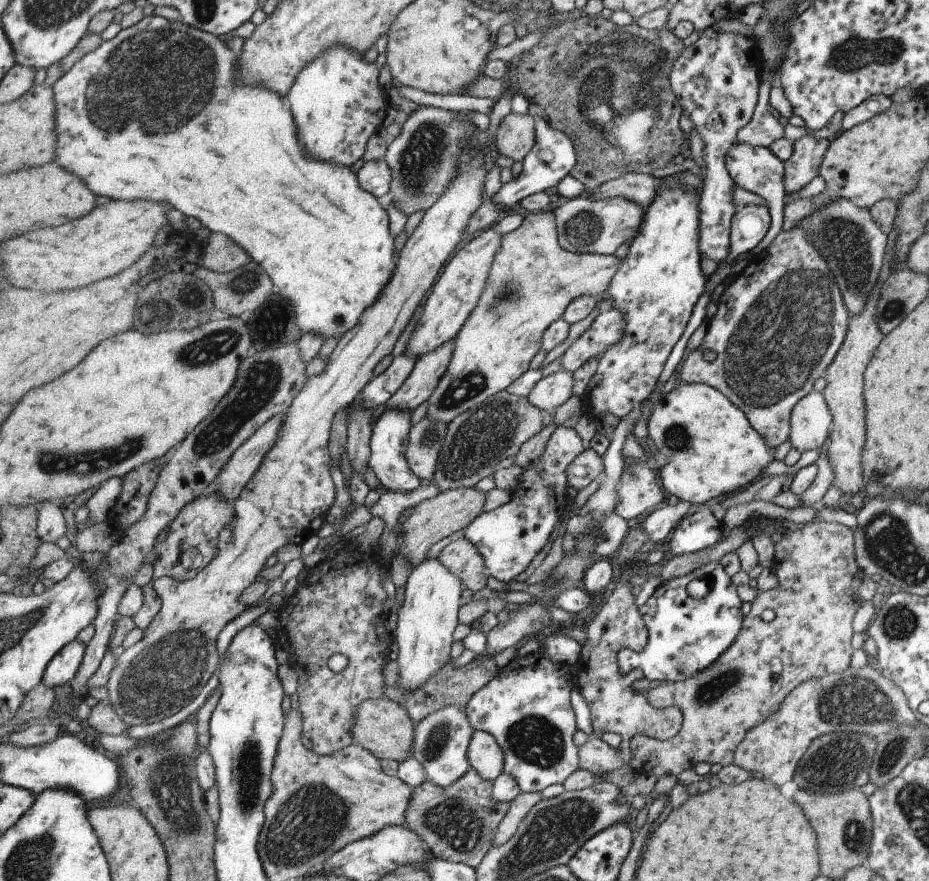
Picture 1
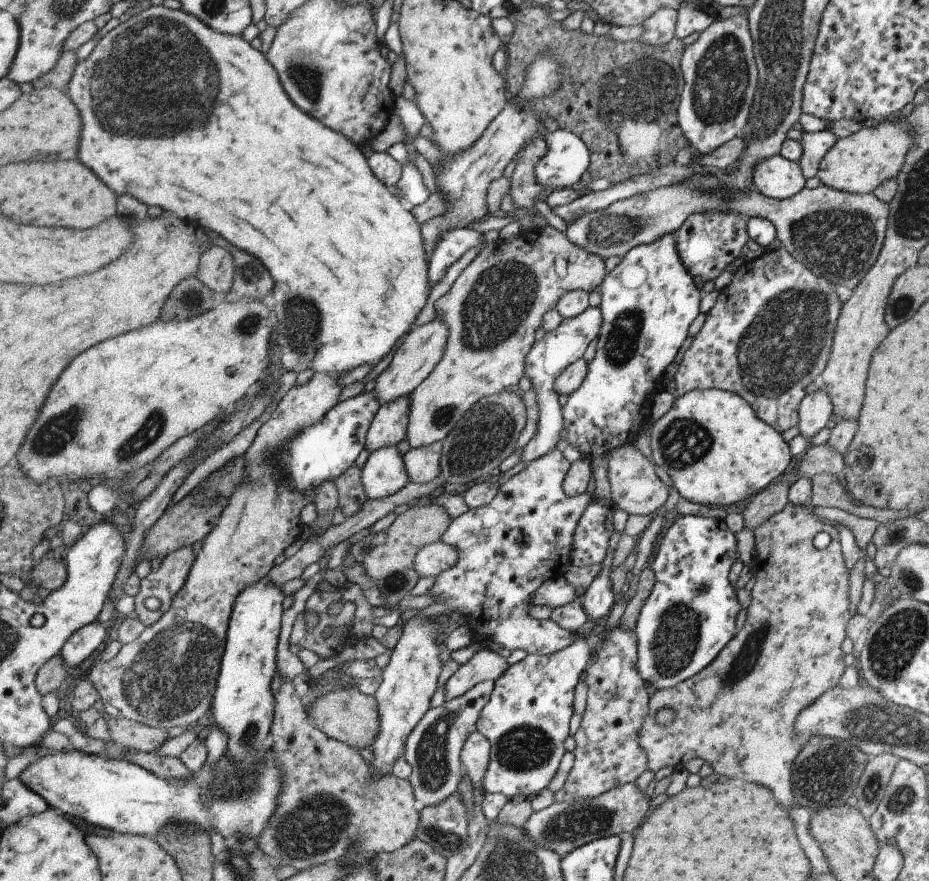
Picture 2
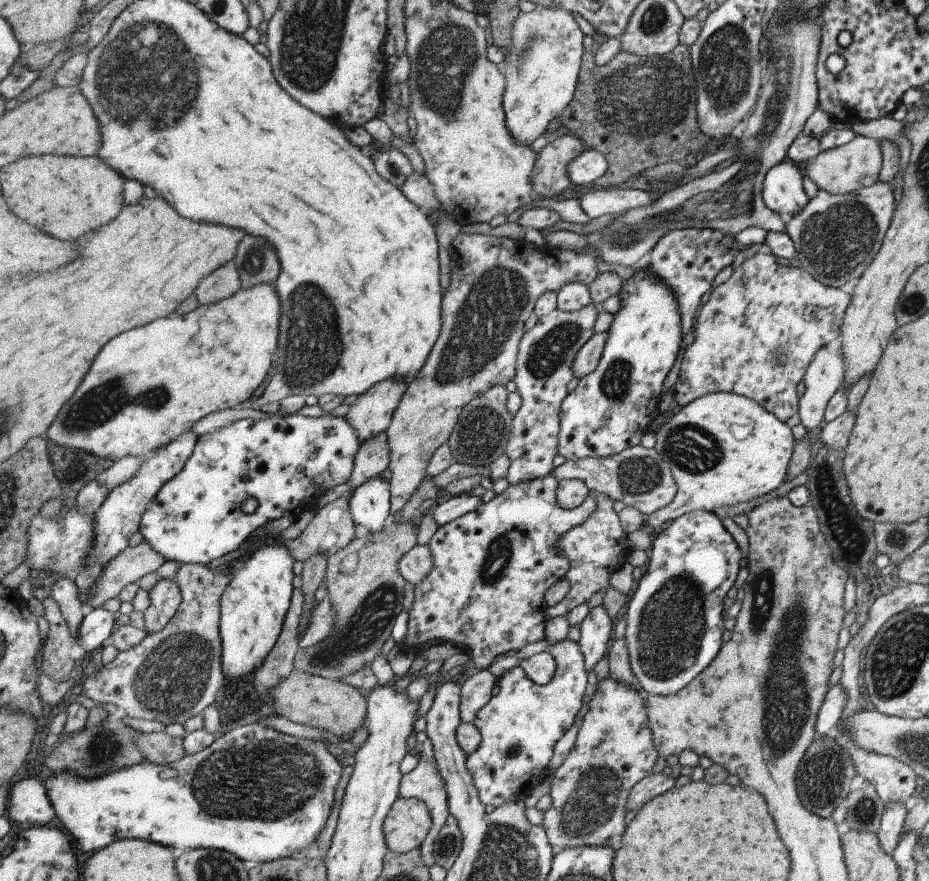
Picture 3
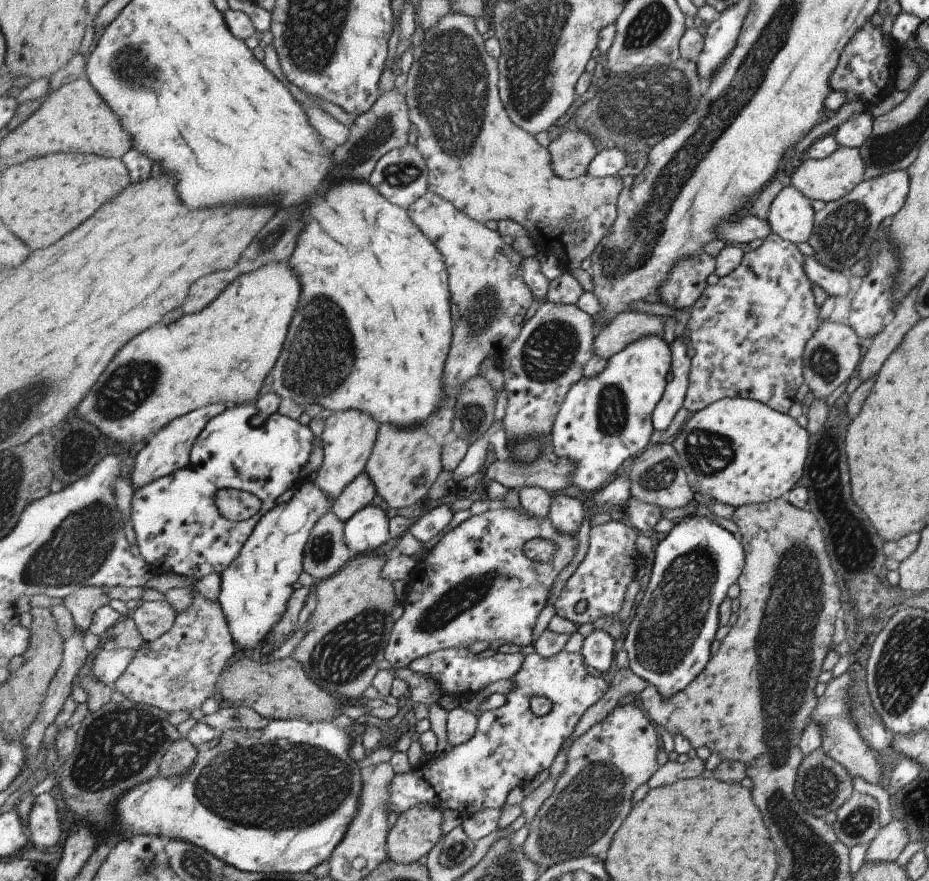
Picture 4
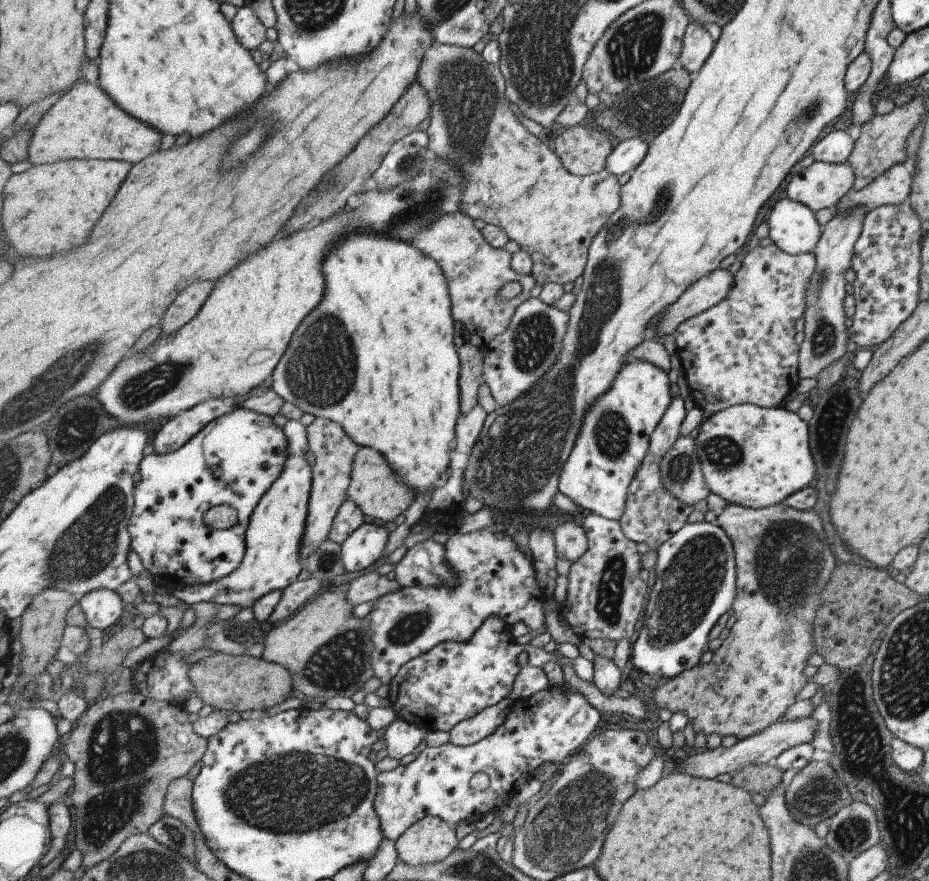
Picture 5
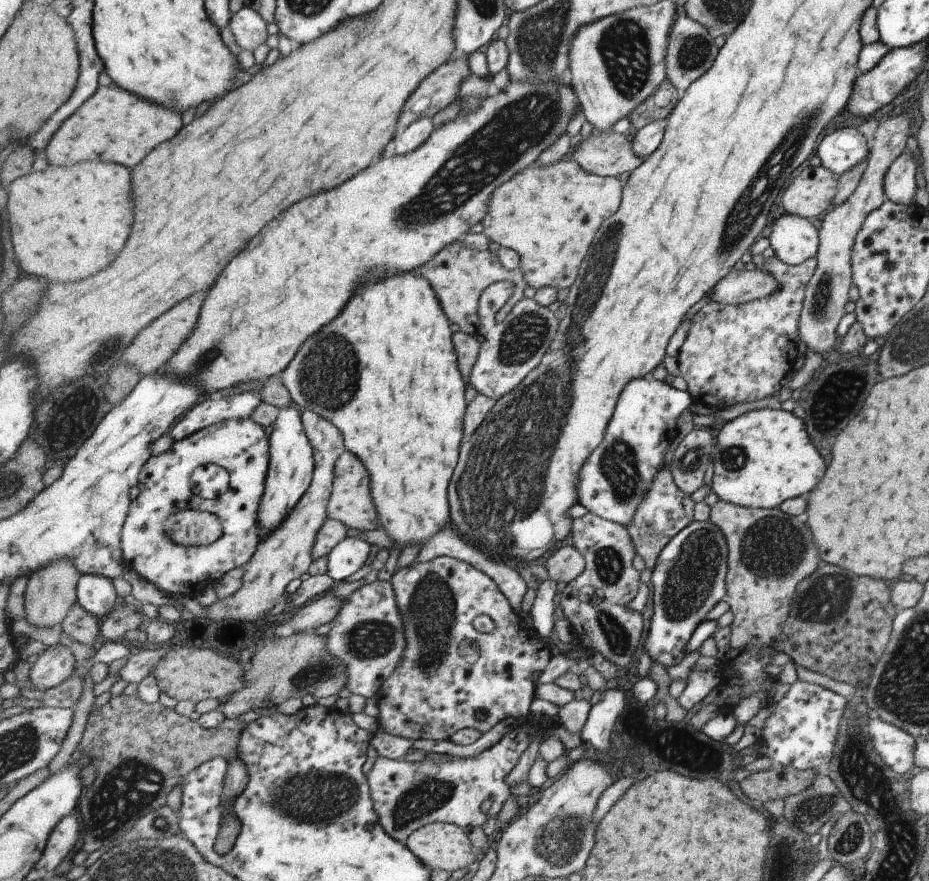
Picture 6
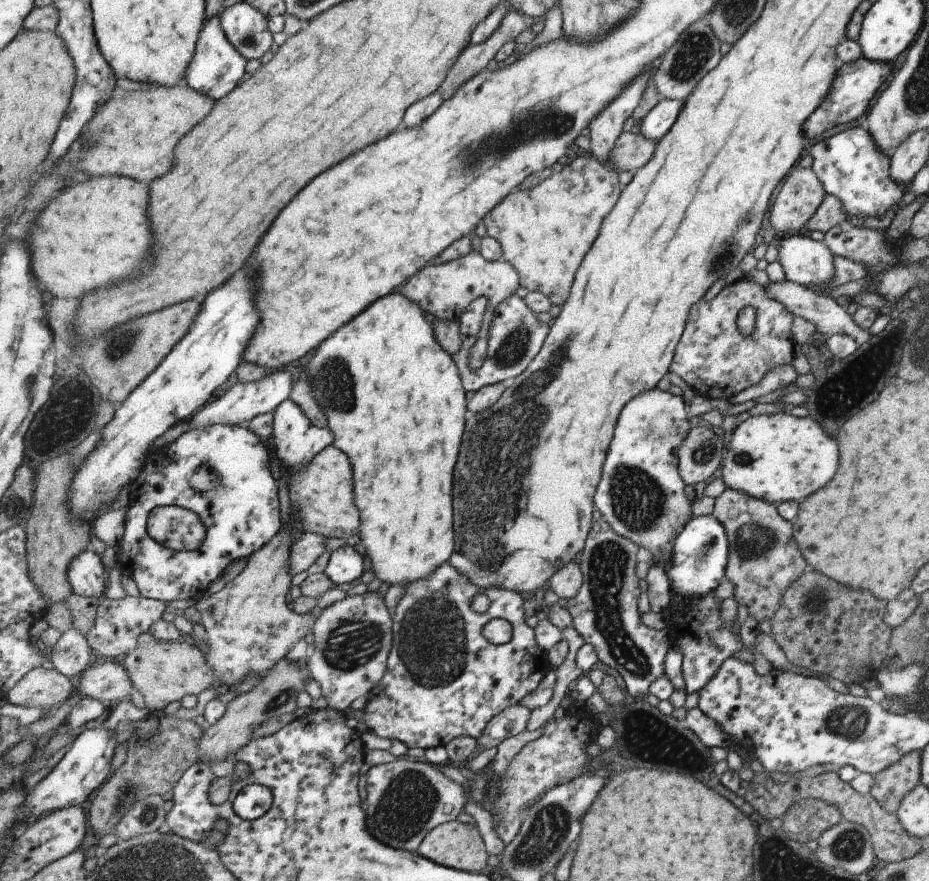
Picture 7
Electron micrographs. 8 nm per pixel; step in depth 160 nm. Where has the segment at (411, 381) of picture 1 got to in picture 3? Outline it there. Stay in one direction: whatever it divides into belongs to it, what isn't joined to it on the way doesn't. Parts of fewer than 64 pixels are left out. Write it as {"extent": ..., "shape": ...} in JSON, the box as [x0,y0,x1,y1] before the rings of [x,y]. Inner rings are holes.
{"extent":[347,430,391,497],"shape":[[[387,430],[363,442],[358,457],[355,458],[353,473],[347,480],[351,497],[355,496],[357,488],[363,488],[367,484],[367,480],[380,476],[387,470],[389,458],[391,458],[391,446],[389,446]]]}

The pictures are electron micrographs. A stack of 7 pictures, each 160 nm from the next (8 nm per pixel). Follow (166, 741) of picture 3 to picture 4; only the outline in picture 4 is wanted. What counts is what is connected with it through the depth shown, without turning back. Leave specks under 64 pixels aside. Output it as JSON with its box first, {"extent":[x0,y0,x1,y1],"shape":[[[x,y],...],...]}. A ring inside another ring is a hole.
{"extent":[160,736,198,777],"shape":[[[187,736],[179,737],[163,755],[160,774],[166,777],[181,774],[198,759],[198,753],[198,748]]]}

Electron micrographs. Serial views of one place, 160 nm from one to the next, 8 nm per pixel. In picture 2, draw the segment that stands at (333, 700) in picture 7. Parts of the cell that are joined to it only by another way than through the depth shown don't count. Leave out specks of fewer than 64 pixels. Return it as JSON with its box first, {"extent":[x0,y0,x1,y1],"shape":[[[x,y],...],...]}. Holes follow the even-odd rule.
{"extent":[429,444,594,655],"shape":[[[563,444],[563,445],[562,445],[562,446],[559,446],[559,447],[555,447],[555,448],[554,448],[554,449],[553,449],[553,450],[550,450],[550,453],[547,453],[547,454],[546,454],[546,455],[543,455],[543,456],[542,456],[542,457],[539,457],[539,458],[538,458],[538,459],[537,459],[537,460],[534,460],[534,462],[533,462],[533,463],[531,463],[531,464],[529,464],[529,466],[527,466],[527,467],[525,467],[525,468],[524,468],[524,469],[523,469],[523,470],[522,470],[522,471],[519,471],[519,472],[518,472],[518,473],[516,473],[516,474],[514,474],[514,475],[513,475],[513,476],[512,476],[512,477],[510,477],[510,478],[508,478],[508,479],[507,479],[507,480],[506,480],[506,481],[505,481],[505,482],[504,482],[504,483],[503,483],[503,484],[502,484],[502,485],[501,485],[501,486],[500,486],[500,491],[499,491],[499,492],[498,492],[498,493],[497,493],[497,496],[496,496],[496,497],[495,497],[495,500],[494,500],[494,501],[493,501],[493,502],[491,502],[491,504],[488,504],[488,505],[483,505],[483,506],[482,506],[482,507],[477,507],[477,508],[476,508],[476,509],[473,509],[473,508],[471,508],[471,509],[469,509],[469,512],[466,512],[466,513],[465,513],[465,514],[462,514],[462,515],[461,515],[461,516],[458,516],[458,517],[457,517],[457,518],[456,518],[456,519],[455,519],[455,520],[454,520],[454,521],[453,521],[453,522],[452,522],[452,525],[451,525],[451,526],[450,526],[450,527],[449,527],[449,528],[448,528],[448,529],[447,529],[447,532],[446,532],[446,533],[445,533],[445,534],[444,534],[444,535],[443,535],[443,538],[442,538],[442,540],[443,540],[443,541],[445,541],[445,542],[446,542],[446,543],[447,543],[447,544],[450,544],[450,545],[451,545],[451,546],[454,546],[454,547],[455,547],[455,548],[457,548],[457,550],[458,550],[458,551],[459,551],[459,552],[460,552],[460,559],[459,559],[459,563],[457,563],[457,566],[454,566],[454,567],[453,567],[453,568],[450,568],[450,569],[449,569],[449,570],[446,570],[446,571],[443,571],[443,572],[442,572],[442,573],[441,573],[441,574],[440,574],[440,575],[438,575],[438,576],[437,576],[437,578],[436,578],[436,579],[435,579],[435,583],[434,583],[434,586],[433,586],[433,588],[432,588],[432,589],[431,589],[431,591],[430,591],[430,592],[429,592],[429,594],[439,594],[439,602],[436,602],[436,603],[441,603],[441,604],[447,604],[447,605],[448,605],[448,606],[449,606],[449,607],[451,607],[451,609],[452,609],[452,612],[451,612],[451,615],[449,615],[449,616],[446,616],[446,617],[450,617],[450,616],[452,616],[452,615],[454,615],[454,616],[457,616],[457,617],[459,617],[459,624],[461,624],[461,623],[464,623],[464,622],[467,622],[467,623],[469,623],[469,624],[470,624],[470,627],[471,627],[471,628],[472,628],[472,631],[473,631],[473,632],[474,632],[474,638],[477,638],[477,639],[480,639],[480,641],[481,641],[481,642],[484,642],[484,641],[485,641],[485,640],[486,640],[486,639],[487,639],[487,641],[489,641],[489,642],[493,642],[493,643],[494,643],[494,644],[495,644],[495,646],[496,646],[496,647],[497,647],[497,648],[507,648],[507,649],[508,649],[508,650],[509,650],[509,651],[510,651],[510,652],[513,652],[513,651],[514,651],[514,650],[515,650],[515,649],[523,649],[523,650],[526,650],[526,651],[527,651],[527,652],[528,652],[528,653],[529,653],[529,654],[536,654],[536,655],[552,655],[552,654],[555,654],[555,653],[561,653],[561,652],[562,652],[562,650],[565,650],[565,649],[566,649],[566,648],[567,648],[567,647],[568,647],[568,646],[571,646],[571,644],[573,644],[573,643],[574,643],[574,642],[575,642],[575,639],[577,639],[577,638],[578,638],[578,634],[579,634],[579,633],[578,633],[578,632],[572,632],[572,631],[571,631],[571,630],[567,630],[567,629],[565,629],[565,628],[561,628],[561,626],[559,626],[559,624],[555,624],[555,622],[552,622],[552,621],[551,621],[551,620],[549,620],[549,619],[538,619],[538,618],[535,618],[535,617],[532,617],[532,616],[531,616],[531,615],[530,615],[530,608],[531,608],[531,607],[533,607],[533,606],[534,606],[534,605],[533,605],[533,604],[532,604],[532,602],[531,602],[531,595],[534,595],[534,594],[535,594],[535,593],[536,593],[536,592],[537,592],[537,591],[538,591],[538,588],[539,588],[539,587],[540,587],[540,586],[541,586],[541,585],[542,585],[542,584],[543,584],[543,583],[546,583],[546,582],[547,582],[547,581],[550,581],[550,580],[551,580],[551,579],[556,579],[556,578],[559,578],[559,577],[562,577],[562,576],[565,576],[565,574],[567,574],[567,572],[569,572],[569,568],[571,568],[571,565],[573,565],[573,564],[572,564],[572,562],[571,562],[571,549],[572,549],[572,546],[573,546],[573,545],[574,545],[574,534],[575,534],[575,529],[576,529],[576,528],[577,528],[577,527],[578,527],[578,526],[579,526],[579,519],[580,519],[580,518],[581,518],[581,517],[582,517],[582,516],[583,516],[583,513],[585,513],[585,512],[586,512],[586,510],[587,510],[587,507],[588,507],[588,506],[589,506],[589,503],[590,503],[590,502],[591,502],[591,499],[592,499],[592,498],[593,498],[593,496],[594,496],[594,494],[592,494],[592,495],[586,495],[586,494],[585,494],[585,495],[579,495],[579,496],[578,496],[578,497],[571,497],[571,496],[570,496],[570,495],[568,495],[568,494],[567,494],[567,493],[566,493],[566,490],[565,490],[565,480],[566,480],[566,474],[567,474],[567,473],[569,473],[569,472],[570,472],[570,468],[571,468],[571,465],[572,465],[572,462],[569,462],[569,460],[567,460],[567,458],[565,458],[565,454],[563,454],[563,448],[564,448],[564,447],[565,447],[565,444]]]}

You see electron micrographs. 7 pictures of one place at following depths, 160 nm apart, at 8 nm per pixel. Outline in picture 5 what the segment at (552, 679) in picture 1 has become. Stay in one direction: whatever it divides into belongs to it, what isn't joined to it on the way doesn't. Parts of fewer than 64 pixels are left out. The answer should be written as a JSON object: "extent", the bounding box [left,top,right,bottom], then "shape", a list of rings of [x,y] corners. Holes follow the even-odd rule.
{"extent":[376,682,601,840],"shape":[[[567,682],[561,683],[560,685],[551,685],[539,692],[533,694],[529,698],[524,698],[521,700],[516,700],[511,706],[508,715],[506,716],[506,721],[494,730],[489,736],[486,736],[483,740],[476,742],[474,745],[459,746],[455,743],[449,741],[447,744],[441,745],[440,747],[429,747],[426,746],[423,751],[418,754],[418,757],[411,761],[406,766],[398,766],[392,771],[386,771],[379,773],[378,776],[378,797],[376,798],[376,811],[379,815],[380,822],[382,825],[382,831],[385,836],[389,837],[391,840],[396,840],[407,830],[411,828],[415,823],[423,820],[425,817],[435,815],[436,817],[441,817],[443,820],[447,821],[451,825],[459,824],[459,822],[479,822],[483,820],[483,816],[489,813],[497,813],[499,810],[503,809],[511,798],[515,798],[521,787],[529,782],[532,778],[535,778],[535,772],[541,764],[547,764],[547,762],[553,762],[554,764],[563,765],[567,760],[575,753],[575,750],[579,750],[583,744],[593,738],[593,732],[595,728],[601,724],[601,711],[596,706],[593,706],[589,699],[579,692],[575,687],[572,687]]]}

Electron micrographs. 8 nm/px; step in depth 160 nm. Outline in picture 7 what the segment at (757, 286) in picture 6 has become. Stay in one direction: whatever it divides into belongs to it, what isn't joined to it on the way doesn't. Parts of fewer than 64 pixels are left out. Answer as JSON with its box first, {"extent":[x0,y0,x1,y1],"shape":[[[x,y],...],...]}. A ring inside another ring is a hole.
{"extent":[764,280,870,346],"shape":[[[781,280],[780,282],[770,282],[764,287],[764,294],[766,298],[777,302],[784,310],[787,310],[794,318],[805,318],[808,322],[811,322],[816,327],[816,333],[823,338],[832,336],[833,334],[840,334],[852,337],[856,341],[856,345],[859,346],[866,341],[870,340],[870,334],[865,330],[860,330],[852,320],[852,316],[847,314],[833,298],[826,298],[823,295],[816,295],[814,292],[806,289],[798,283]]]}

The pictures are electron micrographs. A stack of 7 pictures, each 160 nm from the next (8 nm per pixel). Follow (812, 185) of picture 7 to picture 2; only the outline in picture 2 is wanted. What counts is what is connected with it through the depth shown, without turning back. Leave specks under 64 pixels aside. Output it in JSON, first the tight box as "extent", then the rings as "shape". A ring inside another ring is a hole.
{"extent":[816,117,912,193],"shape":[[[905,117],[879,121],[875,126],[861,127],[857,132],[838,138],[818,162],[816,177],[819,184],[846,193],[872,193],[887,179],[895,179],[907,150],[912,145],[912,136]]]}

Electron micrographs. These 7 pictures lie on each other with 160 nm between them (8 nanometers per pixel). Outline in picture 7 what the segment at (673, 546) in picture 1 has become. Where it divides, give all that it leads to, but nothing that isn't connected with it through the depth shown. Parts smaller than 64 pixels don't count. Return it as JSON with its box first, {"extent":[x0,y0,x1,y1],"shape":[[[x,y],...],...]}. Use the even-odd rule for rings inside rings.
{"extent":[668,515,727,605],"shape":[[[712,515],[697,516],[687,522],[687,526],[679,533],[672,551],[668,573],[670,594],[673,605],[687,605],[690,601],[709,595],[709,592],[717,586],[719,580],[723,580],[723,568],[727,562],[727,534],[726,528]]]}

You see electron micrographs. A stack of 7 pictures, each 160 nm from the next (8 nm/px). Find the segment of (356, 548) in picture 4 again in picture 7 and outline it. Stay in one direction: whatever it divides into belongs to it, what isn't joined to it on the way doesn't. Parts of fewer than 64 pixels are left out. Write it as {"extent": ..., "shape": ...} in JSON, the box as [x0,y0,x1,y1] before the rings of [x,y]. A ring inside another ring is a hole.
{"extent":[325,545,366,587],"shape":[[[344,545],[332,554],[325,574],[334,585],[349,587],[360,580],[366,568],[363,556],[353,546]]]}

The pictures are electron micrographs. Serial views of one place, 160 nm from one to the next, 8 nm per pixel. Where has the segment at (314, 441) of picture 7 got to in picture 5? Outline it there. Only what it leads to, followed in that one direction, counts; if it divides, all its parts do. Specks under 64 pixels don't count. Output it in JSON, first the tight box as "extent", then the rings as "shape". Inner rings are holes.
{"extent":[173,419,313,608],"shape":[[[289,419],[282,426],[290,442],[290,458],[282,476],[262,498],[255,509],[248,529],[246,557],[242,565],[219,582],[198,586],[190,590],[173,591],[177,599],[194,605],[203,601],[229,604],[239,608],[251,608],[259,598],[273,590],[284,591],[299,580],[299,574],[305,567],[302,561],[302,543],[310,514],[310,496],[312,493],[313,466],[307,464],[307,448],[310,448],[309,426],[300,420]]]}

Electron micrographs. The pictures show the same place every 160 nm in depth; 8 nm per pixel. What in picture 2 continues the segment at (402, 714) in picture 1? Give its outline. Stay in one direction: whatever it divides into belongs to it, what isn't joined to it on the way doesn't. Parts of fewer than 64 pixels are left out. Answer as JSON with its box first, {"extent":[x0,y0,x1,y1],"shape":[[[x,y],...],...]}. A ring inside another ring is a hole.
{"extent":[305,689,382,749],"shape":[[[341,689],[332,691],[319,701],[305,702],[306,708],[317,726],[332,739],[337,739],[344,744],[356,749],[367,748],[378,739],[382,732],[382,716],[380,715],[378,698],[373,695],[365,695],[357,689]]]}

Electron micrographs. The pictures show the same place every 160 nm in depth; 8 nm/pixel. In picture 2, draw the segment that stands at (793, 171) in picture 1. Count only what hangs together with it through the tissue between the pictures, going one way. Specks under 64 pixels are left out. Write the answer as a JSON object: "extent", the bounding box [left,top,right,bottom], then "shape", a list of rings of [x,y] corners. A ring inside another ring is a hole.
{"extent":[796,130,836,179],"shape":[[[827,130],[814,133],[803,132],[799,141],[802,153],[796,163],[799,165],[804,179],[816,176],[818,162],[836,140],[836,136],[833,136],[833,133]]]}

